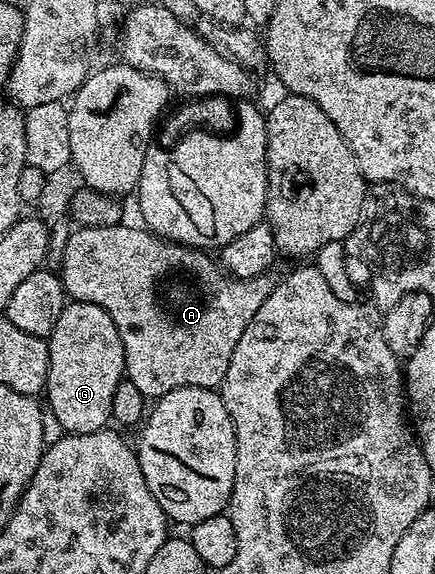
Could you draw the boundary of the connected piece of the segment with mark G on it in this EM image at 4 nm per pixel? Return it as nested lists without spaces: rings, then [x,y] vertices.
[[[67,302],[48,340],[50,368],[45,402],[56,413],[63,432],[71,435],[96,433],[111,422],[112,393],[124,378],[126,354],[118,327],[95,303]]]

